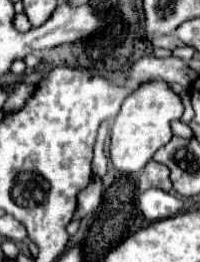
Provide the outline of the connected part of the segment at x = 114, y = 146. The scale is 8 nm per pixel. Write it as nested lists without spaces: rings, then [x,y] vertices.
[[[149,82],[139,86],[123,102],[119,114],[113,120],[111,128],[111,164],[121,174],[137,174],[153,158],[153,154],[169,142],[171,138],[171,120],[181,118],[183,104],[181,98],[169,88],[167,82]]]

